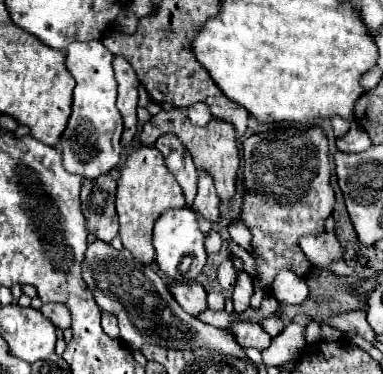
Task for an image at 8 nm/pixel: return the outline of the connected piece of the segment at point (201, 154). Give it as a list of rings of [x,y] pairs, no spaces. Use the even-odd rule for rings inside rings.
[[[172,108],[170,112],[166,112],[166,110],[158,112],[156,116],[150,118],[150,122],[144,124],[142,134],[140,134],[140,142],[146,144],[146,146],[152,146],[158,140],[158,136],[162,136],[166,132],[174,132],[182,140],[182,144],[190,150],[196,168],[202,168],[202,170],[206,170],[206,172],[212,174],[220,200],[230,200],[234,196],[236,172],[238,172],[238,164],[240,164],[234,126],[230,126],[230,122],[222,122],[222,118],[212,118],[206,126],[198,128],[198,126],[190,124],[188,116],[182,110]]]

